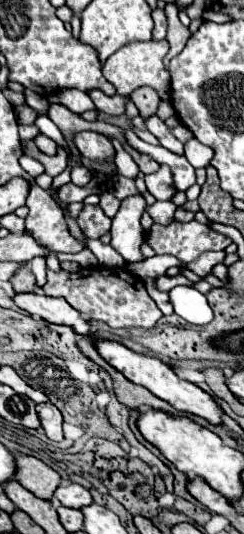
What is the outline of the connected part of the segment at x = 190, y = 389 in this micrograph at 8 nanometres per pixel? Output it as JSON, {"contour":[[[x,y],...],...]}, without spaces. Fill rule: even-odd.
{"contour":[[[98,339],[96,341],[96,347],[100,351],[100,355],[110,363],[114,365],[120,373],[124,373],[126,379],[130,379],[132,383],[138,383],[142,387],[146,387],[150,393],[154,393],[156,397],[168,401],[174,409],[178,411],[186,411],[186,413],[192,413],[192,415],[198,415],[202,419],[206,419],[208,423],[212,425],[220,425],[222,423],[222,417],[224,417],[224,411],[222,407],[216,403],[216,399],[206,393],[204,389],[200,389],[198,385],[186,381],[186,379],[180,379],[170,365],[166,365],[164,361],[156,359],[156,357],[148,357],[148,355],[140,355],[140,353],[134,353],[130,351],[128,347],[116,343],[116,341],[102,341]]]}

